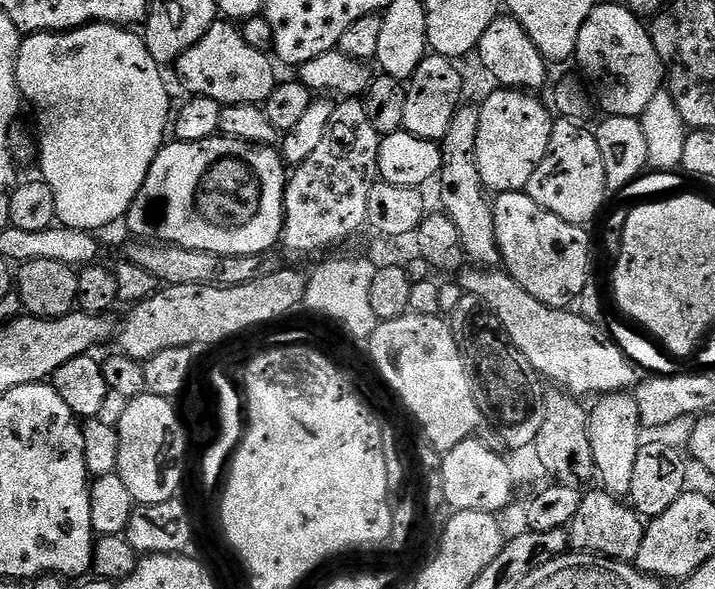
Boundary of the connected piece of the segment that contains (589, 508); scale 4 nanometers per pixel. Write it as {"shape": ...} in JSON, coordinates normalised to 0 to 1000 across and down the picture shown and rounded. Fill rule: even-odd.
{"shape":[[[843,832],[832,834],[818,834],[813,840],[808,873],[803,873],[799,890],[792,898],[796,925],[804,935],[824,937],[828,944],[846,944],[855,951],[874,954],[888,952],[892,927],[898,927],[898,913],[903,902],[902,878],[869,844],[856,842]]]}

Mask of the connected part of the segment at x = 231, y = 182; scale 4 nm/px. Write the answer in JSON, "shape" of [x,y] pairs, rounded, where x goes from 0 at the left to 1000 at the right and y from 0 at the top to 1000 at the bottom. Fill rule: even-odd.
{"shape":[[[303,228],[283,241],[235,241],[215,268],[210,289],[204,295],[204,309],[199,309],[199,323],[187,336],[176,368],[176,382],[186,394],[189,406],[196,411],[228,411],[242,414],[260,424],[288,424],[306,435],[369,435],[385,414],[393,413],[397,399],[397,331],[403,316],[404,287],[400,273],[385,250],[373,244],[351,244],[326,231]]]}

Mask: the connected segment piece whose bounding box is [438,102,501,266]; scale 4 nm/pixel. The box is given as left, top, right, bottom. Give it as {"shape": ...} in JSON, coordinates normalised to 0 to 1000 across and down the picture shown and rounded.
{"shape":[[[645,175],[635,200],[629,207],[629,221],[624,221],[615,244],[615,340],[620,358],[641,384],[641,397],[646,397],[646,418],[650,436],[666,452],[694,452],[701,447],[699,419],[691,390],[690,341],[677,317],[669,295],[666,273],[666,243],[669,241],[670,182],[663,175]]]}

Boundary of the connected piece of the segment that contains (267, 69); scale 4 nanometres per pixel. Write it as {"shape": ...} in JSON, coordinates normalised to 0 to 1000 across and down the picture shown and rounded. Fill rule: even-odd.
{"shape":[[[308,31],[294,44],[294,51],[288,51],[288,58],[277,73],[266,78],[260,92],[249,97],[243,121],[248,132],[257,141],[259,153],[269,163],[299,166],[299,173],[310,180],[368,178],[389,141],[389,131],[379,107],[382,109],[382,104],[376,90],[355,85],[355,78],[344,71],[340,53],[329,39]]]}

